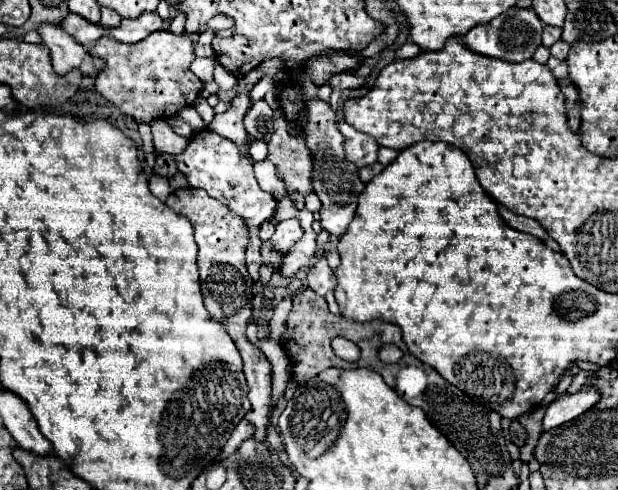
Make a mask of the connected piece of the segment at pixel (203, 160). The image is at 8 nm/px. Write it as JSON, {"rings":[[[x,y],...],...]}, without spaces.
{"rings":[[[208,129],[200,131],[192,137],[192,141],[184,149],[184,153],[176,155],[176,163],[178,163],[178,169],[186,175],[190,187],[202,187],[210,197],[218,199],[232,213],[240,215],[246,221],[248,239],[250,239],[248,249],[246,249],[246,267],[248,267],[248,273],[252,275],[252,279],[258,281],[258,269],[262,265],[262,257],[260,257],[262,241],[258,237],[258,227],[260,227],[262,221],[266,221],[274,215],[276,201],[270,193],[264,193],[258,187],[252,165],[240,155],[234,141],[230,141],[226,137],[220,137],[220,135],[214,135]]]}

